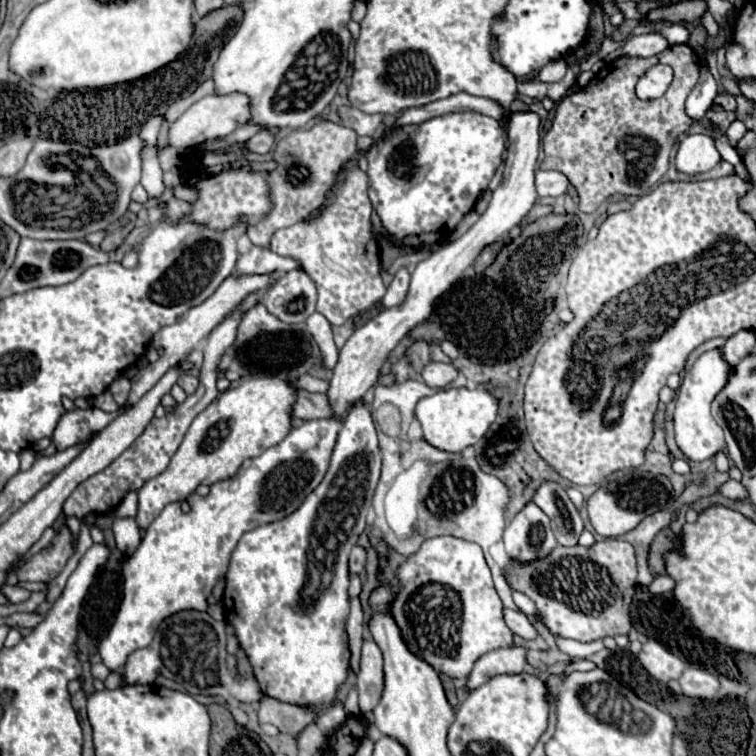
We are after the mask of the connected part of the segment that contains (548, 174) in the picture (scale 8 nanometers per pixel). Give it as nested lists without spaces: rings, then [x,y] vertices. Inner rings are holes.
[[[539,169],[535,175],[535,185],[537,185],[537,193],[541,197],[547,197],[547,195],[561,197],[569,187],[569,179],[559,171],[541,171]]]

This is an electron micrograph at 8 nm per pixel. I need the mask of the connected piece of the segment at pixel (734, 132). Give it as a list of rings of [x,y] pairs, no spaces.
[[[735,121],[735,123],[731,123],[731,127],[727,129],[727,139],[729,139],[729,143],[733,145],[733,147],[737,147],[737,143],[739,143],[739,139],[745,135],[745,125],[743,125],[743,121]]]

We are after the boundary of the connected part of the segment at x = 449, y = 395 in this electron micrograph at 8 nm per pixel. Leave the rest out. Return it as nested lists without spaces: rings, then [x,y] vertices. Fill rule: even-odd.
[[[487,385],[475,387],[461,387],[461,389],[441,389],[431,397],[425,397],[417,403],[415,415],[423,427],[423,439],[437,449],[459,453],[469,445],[475,445],[495,421],[499,409],[499,399],[493,397]]]

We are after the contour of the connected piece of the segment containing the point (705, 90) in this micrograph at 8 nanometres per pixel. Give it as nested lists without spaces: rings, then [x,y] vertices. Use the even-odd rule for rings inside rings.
[[[701,59],[701,77],[687,97],[687,115],[695,121],[703,119],[707,109],[713,105],[713,99],[715,99],[717,93],[719,93],[717,91],[717,81],[709,71],[707,61]]]

